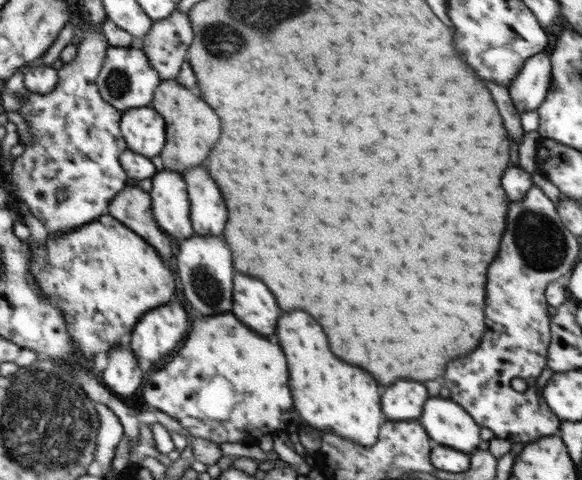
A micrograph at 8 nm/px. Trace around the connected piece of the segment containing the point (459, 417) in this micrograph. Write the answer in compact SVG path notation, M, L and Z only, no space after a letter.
M450 398L428 400L420 424L432 432L432 440L438 444L460 448L460 452L478 450L481 425L457 401Z

